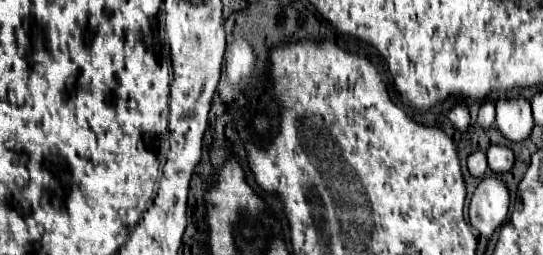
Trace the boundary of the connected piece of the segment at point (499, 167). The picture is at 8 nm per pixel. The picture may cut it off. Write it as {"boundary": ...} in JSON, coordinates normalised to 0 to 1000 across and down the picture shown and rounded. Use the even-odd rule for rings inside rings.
{"boundary":[[[906,569],[899,584],[899,655],[910,678],[928,678],[939,671],[947,647],[947,600],[939,576],[921,576],[921,569]]]}

